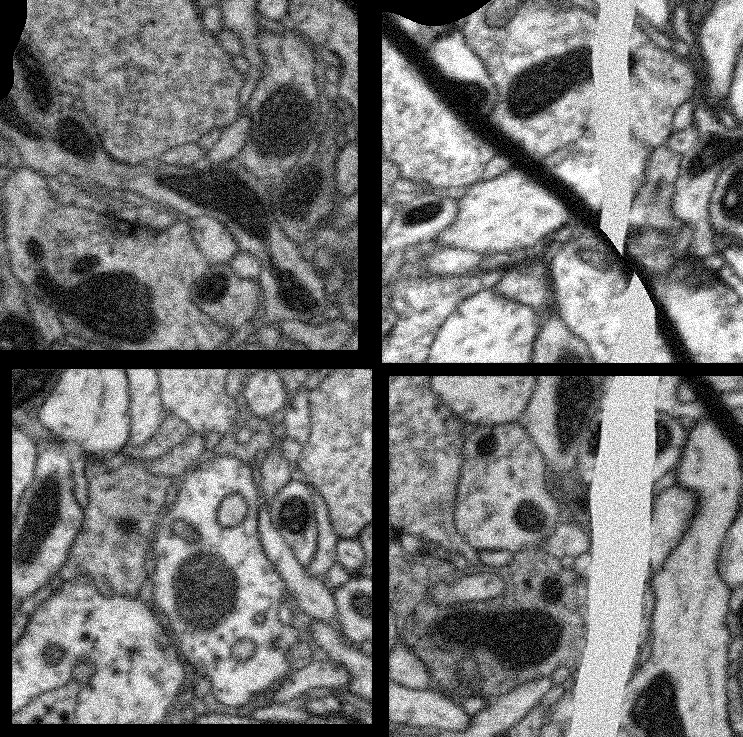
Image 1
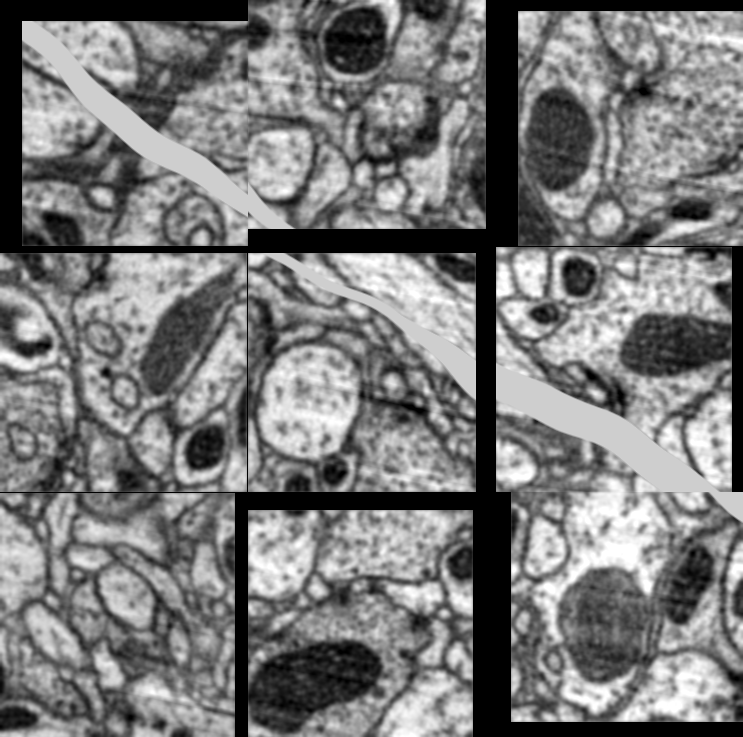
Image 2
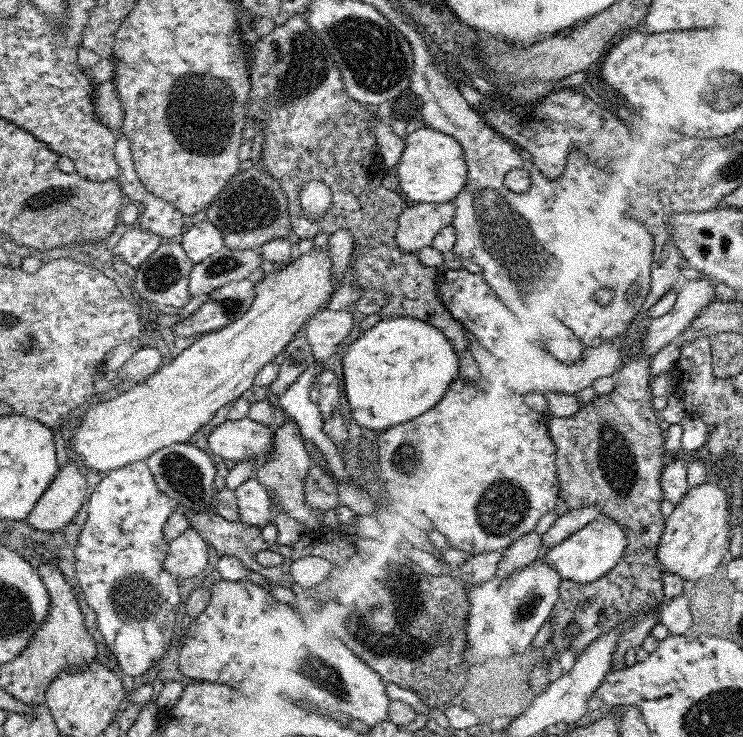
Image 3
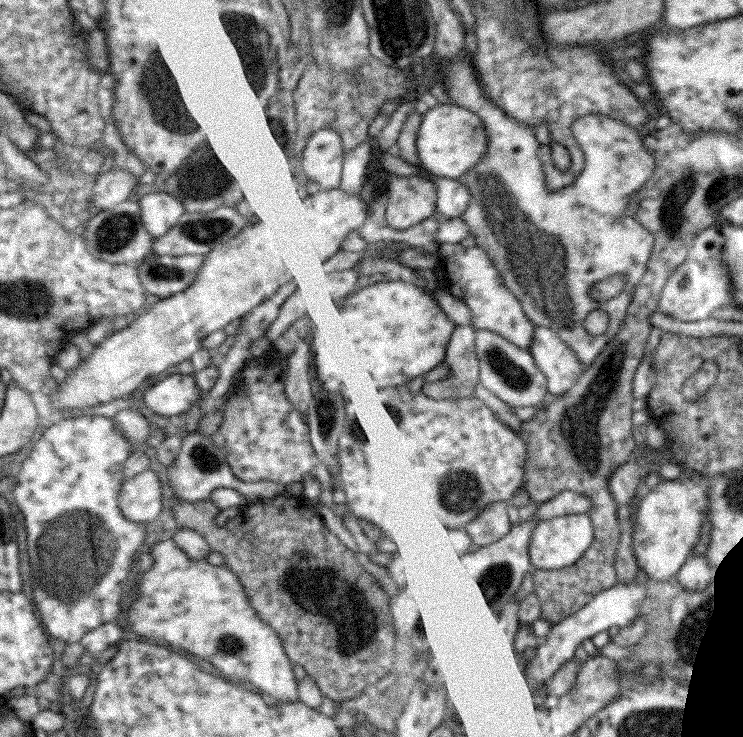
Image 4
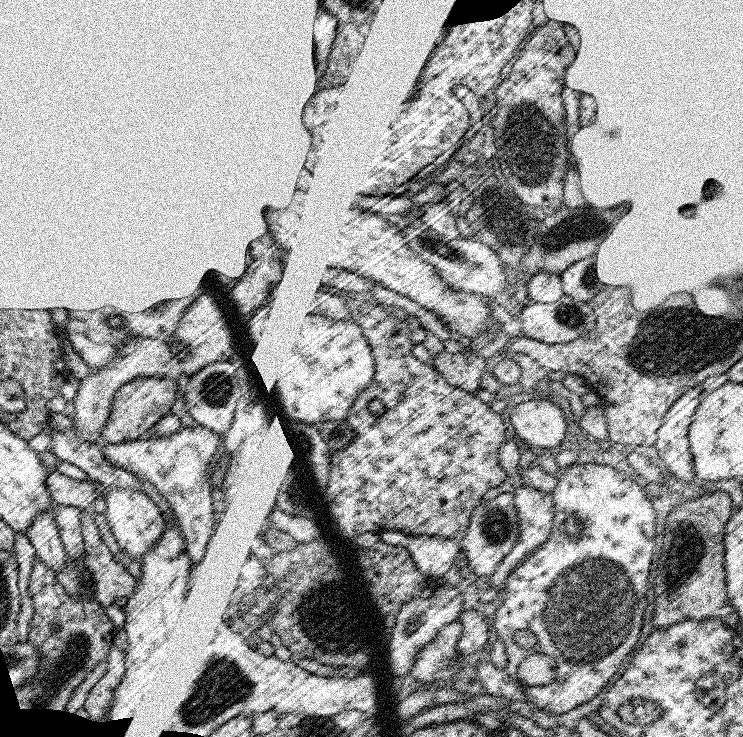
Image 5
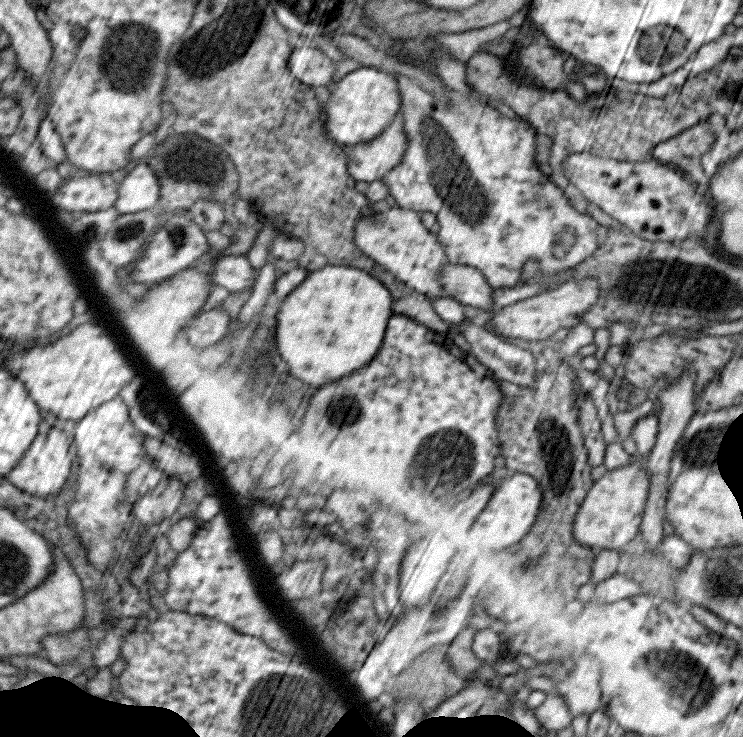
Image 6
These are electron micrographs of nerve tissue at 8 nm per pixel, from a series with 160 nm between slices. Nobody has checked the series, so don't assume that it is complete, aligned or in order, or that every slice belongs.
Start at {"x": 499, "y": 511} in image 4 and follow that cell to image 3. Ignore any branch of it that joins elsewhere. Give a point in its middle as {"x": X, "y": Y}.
{"x": 521, "y": 552}

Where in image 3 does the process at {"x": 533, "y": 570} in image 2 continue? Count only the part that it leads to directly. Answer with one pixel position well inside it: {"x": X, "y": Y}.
{"x": 188, "y": 556}

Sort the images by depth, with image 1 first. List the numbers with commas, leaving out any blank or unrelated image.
1, 5, 2, 4, 3, 6

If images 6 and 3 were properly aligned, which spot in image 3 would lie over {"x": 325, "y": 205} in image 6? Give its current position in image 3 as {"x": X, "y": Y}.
{"x": 384, "y": 262}

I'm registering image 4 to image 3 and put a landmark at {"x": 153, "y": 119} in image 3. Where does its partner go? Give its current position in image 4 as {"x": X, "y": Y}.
{"x": 123, "y": 81}

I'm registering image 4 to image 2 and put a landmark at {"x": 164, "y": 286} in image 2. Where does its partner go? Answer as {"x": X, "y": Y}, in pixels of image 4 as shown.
{"x": 569, "y": 228}

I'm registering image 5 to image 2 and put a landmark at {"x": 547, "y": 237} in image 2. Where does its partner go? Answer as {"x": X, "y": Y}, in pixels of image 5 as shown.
{"x": 529, "y": 229}

